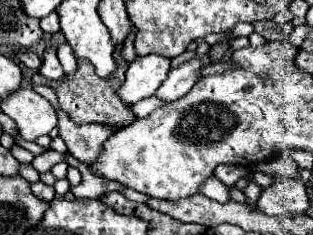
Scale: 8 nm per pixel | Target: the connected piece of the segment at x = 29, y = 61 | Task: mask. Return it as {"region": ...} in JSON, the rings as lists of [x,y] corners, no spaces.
{"region":[[[32,51],[18,53],[18,59],[20,59],[26,67],[30,67],[30,69],[34,69],[34,71],[38,71],[38,69],[42,67],[42,59],[40,59],[36,53],[32,53]]]}

